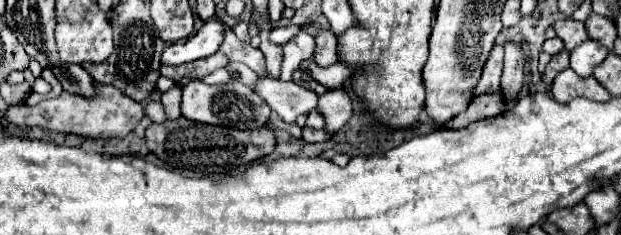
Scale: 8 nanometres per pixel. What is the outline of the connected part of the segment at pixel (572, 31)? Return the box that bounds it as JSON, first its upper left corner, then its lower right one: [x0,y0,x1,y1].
[553,20,589,52]

